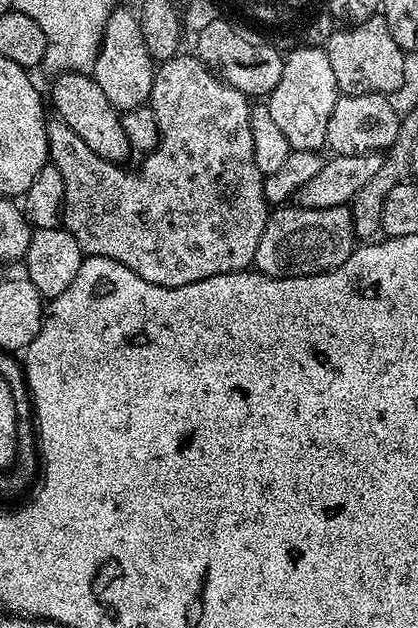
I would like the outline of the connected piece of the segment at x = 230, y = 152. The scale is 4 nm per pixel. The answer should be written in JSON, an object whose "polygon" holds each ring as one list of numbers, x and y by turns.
{"polygon":[[179,55,170,61,163,61,157,66,148,104,150,110,156,115,156,123,160,127,160,139,154,152,147,153,141,158,142,166,138,170,121,169,116,162,105,161,102,158,105,156,99,150,88,147,88,143,84,143,84,139,80,139,80,135,76,135,76,131,72,131,72,127,68,127,62,121,54,119,47,124,46,134,50,148,48,161,49,164,56,167,56,171,60,171,60,179,64,179,62,225,72,235,72,239,76,239,76,243,80,243,86,257,107,257,116,263,124,263,124,267,128,267,136,275,140,275,140,279,165,289,184,287,188,283,196,283,216,275,249,270,254,264,256,247,260,247,260,235,264,235,266,221,272,212,271,206,266,203,264,175,254,162,252,127,250,126,251,98,242,94,234,83,223,79,197,56]]}

